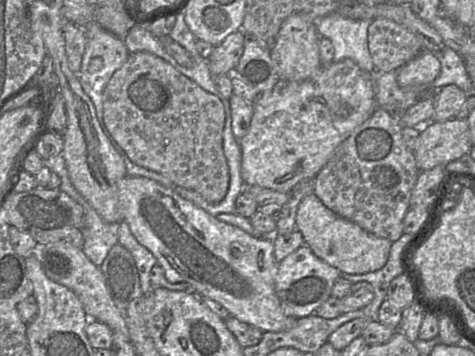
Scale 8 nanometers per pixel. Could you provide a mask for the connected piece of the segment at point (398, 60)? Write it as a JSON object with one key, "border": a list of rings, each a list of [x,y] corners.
{"border":[[[382,18],[369,25],[368,48],[375,68],[384,73],[399,69],[423,51],[420,40],[412,32]]]}

